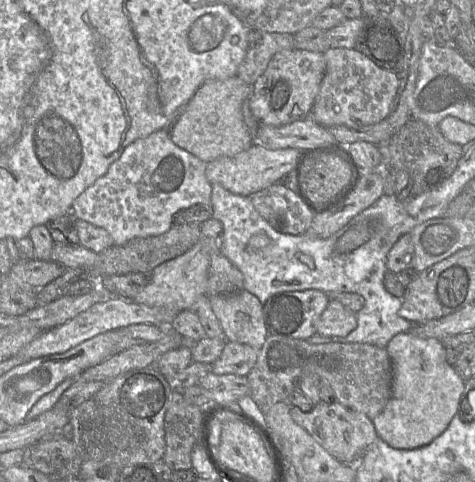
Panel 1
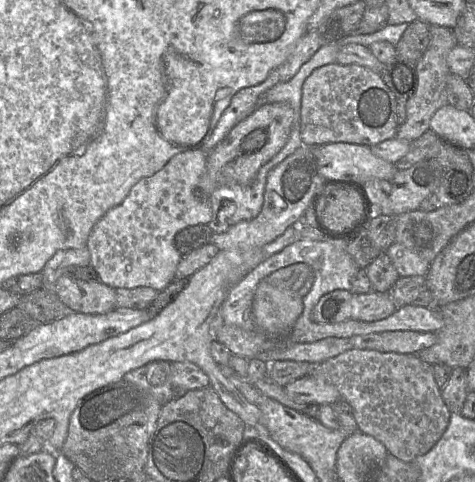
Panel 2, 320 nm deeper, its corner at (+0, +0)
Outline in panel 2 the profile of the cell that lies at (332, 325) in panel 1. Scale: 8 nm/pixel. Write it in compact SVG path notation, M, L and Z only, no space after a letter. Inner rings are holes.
M371 291L367 294L354 294L352 306L352 319L362 322L385 319L397 310L388 292L378 293Z

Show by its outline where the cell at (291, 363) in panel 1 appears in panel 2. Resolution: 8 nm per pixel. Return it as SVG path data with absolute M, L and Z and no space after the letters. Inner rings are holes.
M353 348L321 363L311 364L311 374L308 376L313 376L317 379L323 379L328 384L335 386L341 395L341 400L345 400L352 407L352 415L357 423L358 430L379 440L384 444L388 452L399 460L412 462L415 458L426 454L442 437L443 433L449 425L451 412L443 400L442 389L435 381L432 365L422 361L416 354L381 353L376 350L362 350Z

